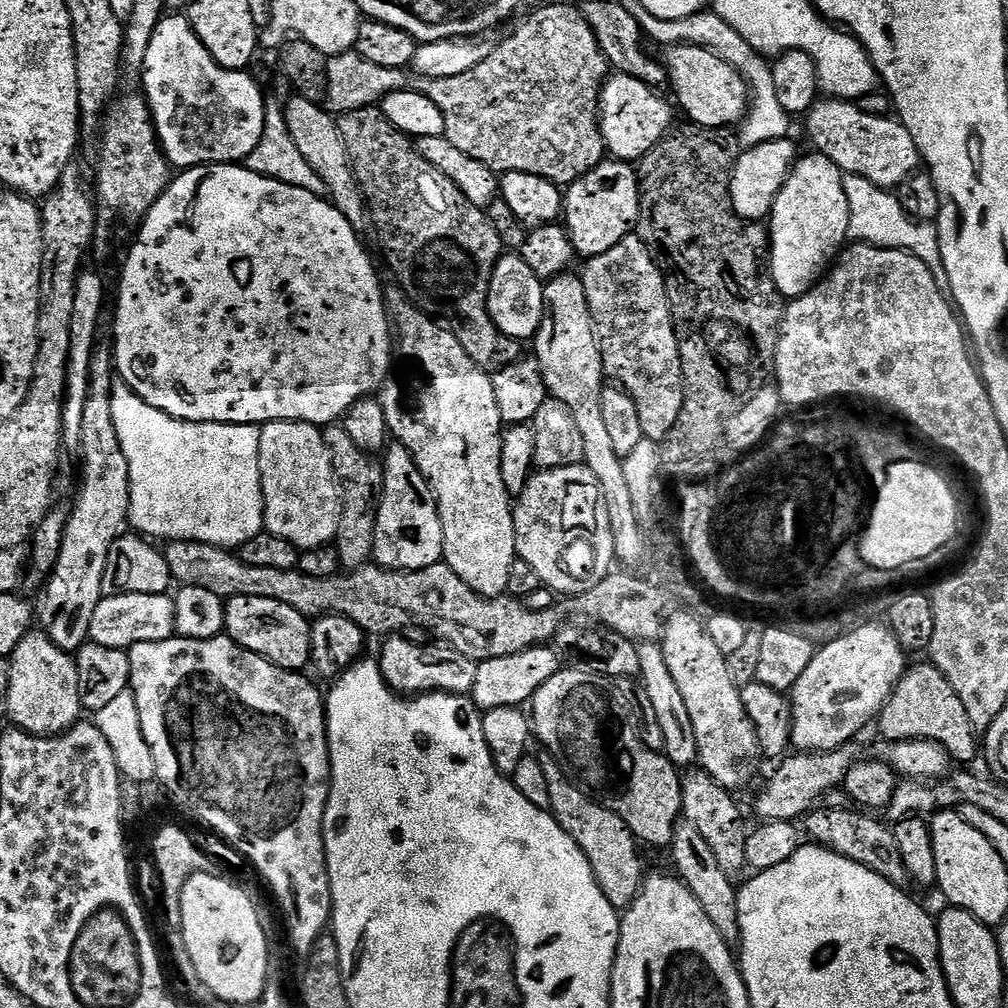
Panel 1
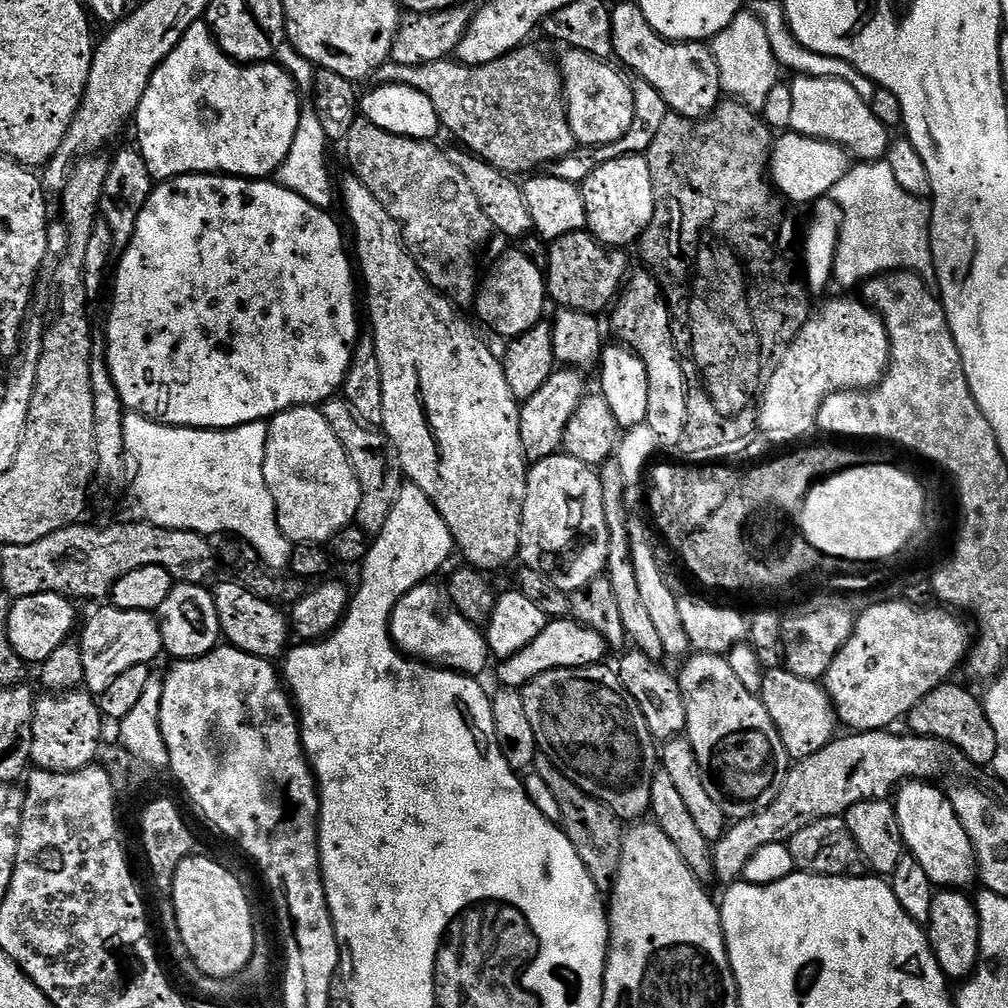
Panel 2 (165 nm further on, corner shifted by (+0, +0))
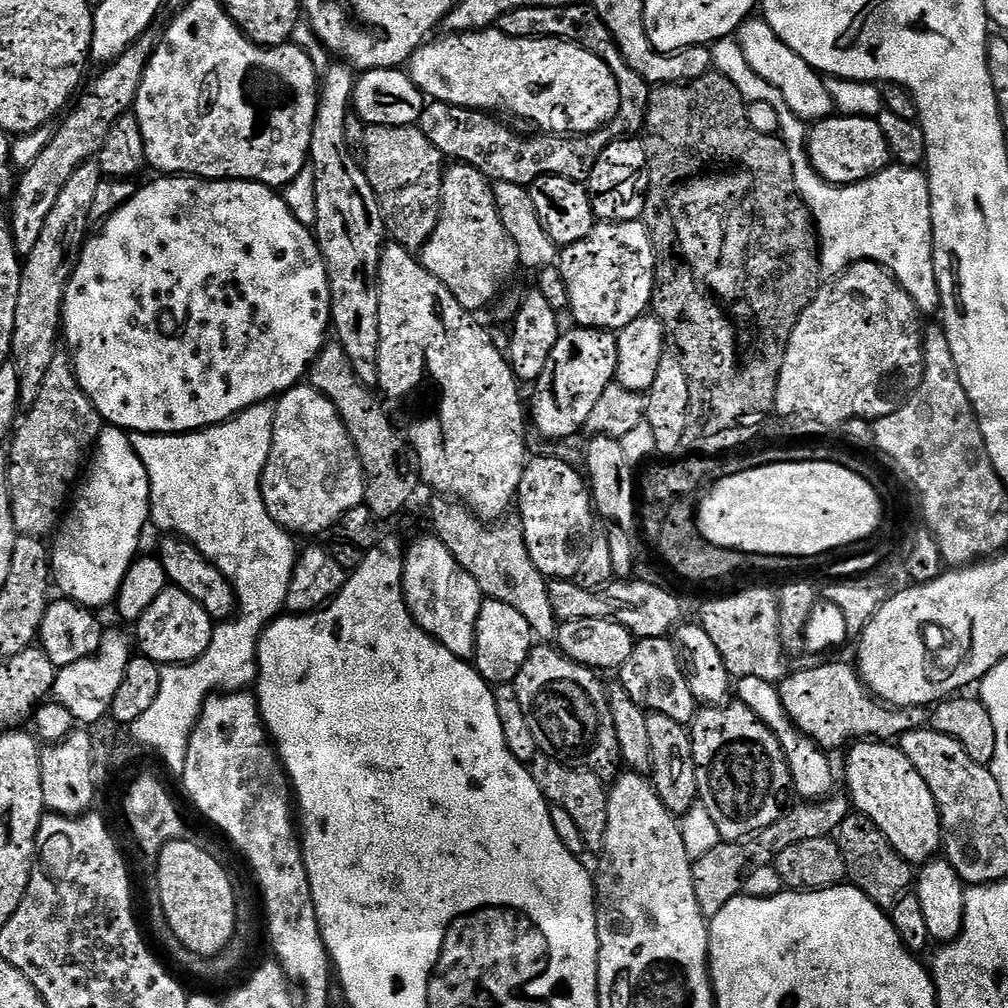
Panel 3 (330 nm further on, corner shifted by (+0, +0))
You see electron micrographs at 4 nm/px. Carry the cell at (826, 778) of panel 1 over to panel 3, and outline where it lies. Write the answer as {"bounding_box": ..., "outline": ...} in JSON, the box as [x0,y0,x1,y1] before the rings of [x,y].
{"bounding_box":[693,794,850,918],"outline":[[[832,794],[815,802],[800,802],[789,807],[784,816],[778,818],[778,822],[774,822],[774,826],[766,826],[753,836],[747,836],[745,840],[725,840],[714,846],[710,854],[702,854],[700,860],[693,860],[694,898],[698,898],[702,914],[706,918],[716,916],[718,910],[726,906],[726,902],[741,895],[742,885],[748,876],[754,874],[756,870],[771,865],[776,856],[782,854],[782,850],[787,850],[798,842],[806,842],[806,838],[831,837],[849,814],[850,800],[844,794],[841,796]]]}

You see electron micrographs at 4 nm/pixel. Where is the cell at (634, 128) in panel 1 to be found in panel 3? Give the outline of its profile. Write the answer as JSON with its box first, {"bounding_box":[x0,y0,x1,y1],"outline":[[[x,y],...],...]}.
{"bounding_box":[406,27,618,134],"outline":[[[495,27],[482,32],[457,32],[441,37],[441,40],[433,39],[421,44],[406,65],[408,75],[429,101],[446,102],[465,110],[505,108],[524,120],[533,120],[544,134],[596,134],[599,128],[600,131],[607,129],[618,114],[618,82],[610,66],[571,40],[514,38]]]}

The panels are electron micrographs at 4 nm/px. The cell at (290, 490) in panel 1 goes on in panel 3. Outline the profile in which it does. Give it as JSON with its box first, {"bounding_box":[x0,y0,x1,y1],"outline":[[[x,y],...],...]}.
{"bounding_box":[264,382,366,536],"outline":[[[301,382],[295,388],[285,392],[275,401],[274,434],[272,449],[264,467],[264,501],[268,512],[289,533],[301,532],[304,536],[316,536],[327,528],[335,529],[346,510],[354,510],[354,506],[365,503],[366,477],[364,464],[352,441],[338,410],[330,398],[323,396],[307,383]]]}

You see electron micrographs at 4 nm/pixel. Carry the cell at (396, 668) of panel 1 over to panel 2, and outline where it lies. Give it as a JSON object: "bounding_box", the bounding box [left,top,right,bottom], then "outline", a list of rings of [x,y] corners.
{"bounding_box":[388,582,490,677],"outline":[[[436,582],[414,586],[414,590],[397,602],[388,623],[388,633],[392,635],[392,643],[405,656],[465,676],[479,677],[479,672],[490,661],[485,633],[456,610],[447,591],[441,585],[439,588]]]}

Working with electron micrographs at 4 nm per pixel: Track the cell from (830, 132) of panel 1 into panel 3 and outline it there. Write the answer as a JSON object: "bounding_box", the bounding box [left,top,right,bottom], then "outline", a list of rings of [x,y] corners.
{"bounding_box":[738,20,834,122],"outline":[[[745,20],[738,29],[738,39],[742,46],[742,54],[754,70],[754,74],[758,74],[758,78],[766,78],[766,82],[770,82],[770,86],[774,86],[774,90],[782,94],[786,106],[794,110],[796,117],[805,122],[815,122],[826,120],[833,115],[834,105],[830,98],[830,90],[826,90],[824,85],[825,77],[815,68],[811,68],[798,53],[790,50],[790,46],[786,46],[786,42],[782,42],[778,34],[774,34],[767,20]]]}

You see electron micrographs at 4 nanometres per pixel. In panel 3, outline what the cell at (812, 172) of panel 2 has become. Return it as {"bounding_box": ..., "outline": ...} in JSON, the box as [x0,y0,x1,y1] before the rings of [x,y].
{"bounding_box":[808,114,890,184],"outline":[[[833,114],[826,120],[817,120],[808,133],[808,157],[812,169],[828,184],[859,184],[871,176],[881,175],[890,164],[886,134],[882,134],[879,119],[858,118]]]}

